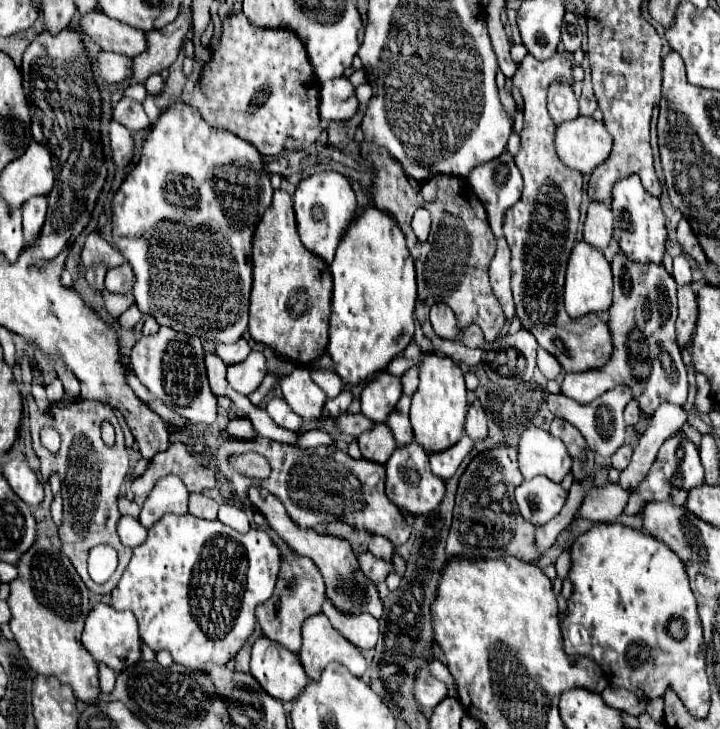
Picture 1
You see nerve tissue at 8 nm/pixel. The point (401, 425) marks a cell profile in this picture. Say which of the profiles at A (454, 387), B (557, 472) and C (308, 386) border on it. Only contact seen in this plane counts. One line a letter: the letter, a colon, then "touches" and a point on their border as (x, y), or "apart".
A: touches (410, 418)
B: apart
C: apart

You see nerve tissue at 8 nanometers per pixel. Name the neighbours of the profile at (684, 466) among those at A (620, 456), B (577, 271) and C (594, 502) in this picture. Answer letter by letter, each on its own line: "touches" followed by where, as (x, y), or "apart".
A: apart
B: apart
C: touches (626, 502)

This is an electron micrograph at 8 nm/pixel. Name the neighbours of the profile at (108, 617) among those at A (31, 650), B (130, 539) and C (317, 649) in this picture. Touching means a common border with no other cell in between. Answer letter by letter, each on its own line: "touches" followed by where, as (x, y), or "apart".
A: touches (81, 641)
B: apart
C: apart

